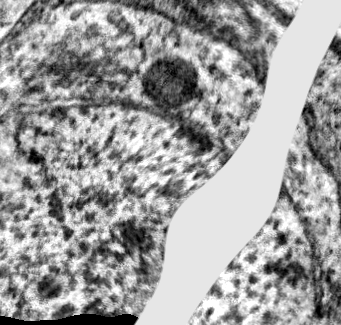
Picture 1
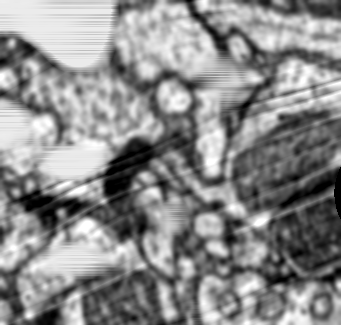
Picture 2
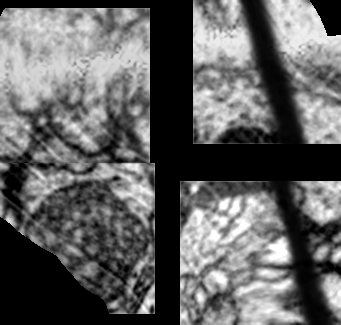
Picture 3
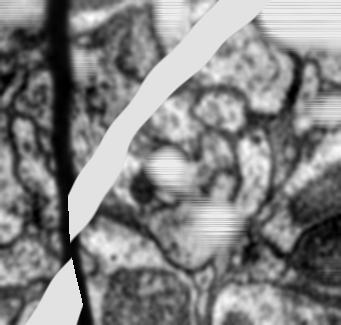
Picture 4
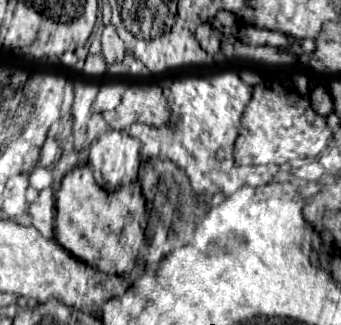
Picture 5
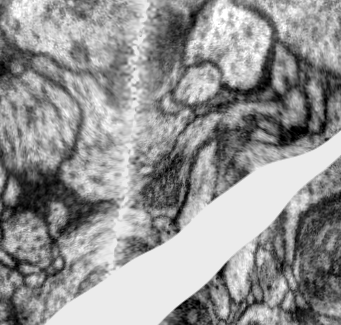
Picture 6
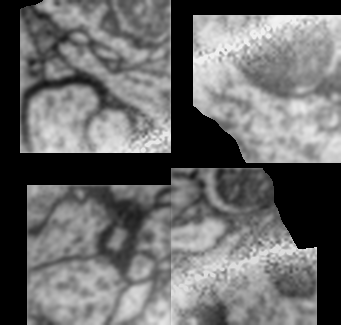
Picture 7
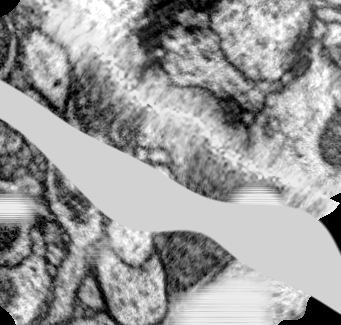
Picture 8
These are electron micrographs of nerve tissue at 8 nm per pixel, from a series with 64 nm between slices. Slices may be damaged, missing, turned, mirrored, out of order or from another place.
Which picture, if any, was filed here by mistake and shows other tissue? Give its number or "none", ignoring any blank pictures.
1

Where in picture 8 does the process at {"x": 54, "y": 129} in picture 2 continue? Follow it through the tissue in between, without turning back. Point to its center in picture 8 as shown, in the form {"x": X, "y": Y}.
{"x": 266, "y": 33}

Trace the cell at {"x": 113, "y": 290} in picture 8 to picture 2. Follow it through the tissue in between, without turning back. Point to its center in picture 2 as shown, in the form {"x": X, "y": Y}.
{"x": 169, "y": 34}

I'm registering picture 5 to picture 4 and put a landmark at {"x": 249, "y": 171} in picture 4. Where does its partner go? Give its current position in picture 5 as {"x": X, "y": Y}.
{"x": 88, "y": 111}

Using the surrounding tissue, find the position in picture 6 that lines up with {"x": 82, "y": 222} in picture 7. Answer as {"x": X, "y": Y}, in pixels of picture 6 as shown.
{"x": 103, "y": 181}

